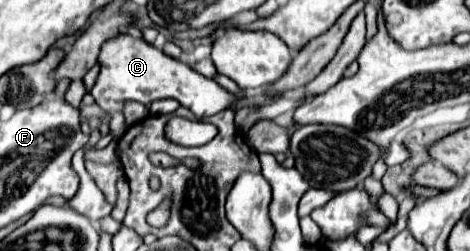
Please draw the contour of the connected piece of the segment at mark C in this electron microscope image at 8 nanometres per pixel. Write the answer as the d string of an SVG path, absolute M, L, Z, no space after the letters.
M120 33L108 39L100 49L98 65L100 65L100 73L90 93L94 101L110 117L110 123L108 123L110 134L102 136L91 150L103 149L113 139L118 141L126 133L128 125L124 121L124 105L128 101L150 105L152 101L158 101L158 99L176 99L182 107L188 107L196 117L210 117L216 111L222 111L236 101L236 97L230 95L226 89L222 89L216 81L206 79L204 75L194 71L190 65L178 59L172 59L162 49L156 49L144 39L134 39L130 33Z

